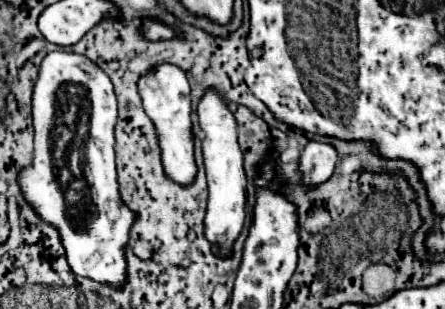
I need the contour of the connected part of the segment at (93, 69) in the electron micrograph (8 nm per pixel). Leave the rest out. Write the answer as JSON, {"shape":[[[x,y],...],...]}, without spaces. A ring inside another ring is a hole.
{"shape":[[[52,51],[40,65],[40,75],[32,95],[34,115],[34,161],[20,173],[20,187],[26,201],[36,209],[42,221],[60,231],[60,241],[66,249],[66,259],[76,275],[90,277],[112,287],[122,287],[126,279],[124,247],[128,231],[134,223],[134,213],[122,203],[116,181],[114,163],[114,125],[116,125],[116,95],[110,77],[94,61],[72,51]]]}

